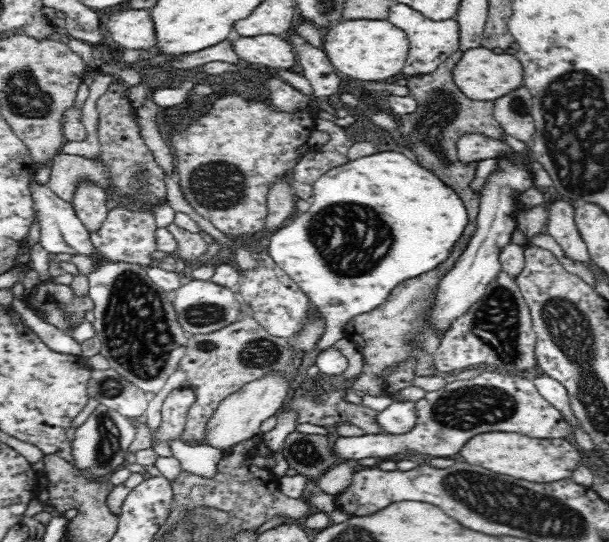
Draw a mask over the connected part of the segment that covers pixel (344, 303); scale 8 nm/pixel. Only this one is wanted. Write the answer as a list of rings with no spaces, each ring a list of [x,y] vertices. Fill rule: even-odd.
[[[393,150],[357,158],[345,166],[328,170],[314,182],[312,192],[310,208],[293,217],[287,226],[272,232],[266,245],[269,257],[296,282],[326,322],[325,335],[315,347],[317,355],[344,338],[345,326],[353,317],[368,313],[385,302],[395,286],[431,273],[445,262],[464,233],[468,212],[459,195],[435,174]]]

